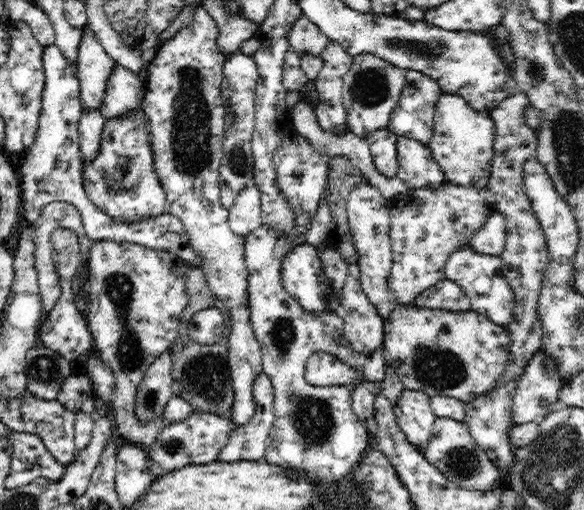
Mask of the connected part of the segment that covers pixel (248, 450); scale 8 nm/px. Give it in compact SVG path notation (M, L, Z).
M261 372L253 385L255 414L243 426L235 427L229 436L218 462L241 462L263 460L267 451L267 438L274 421L274 388L267 374Z

